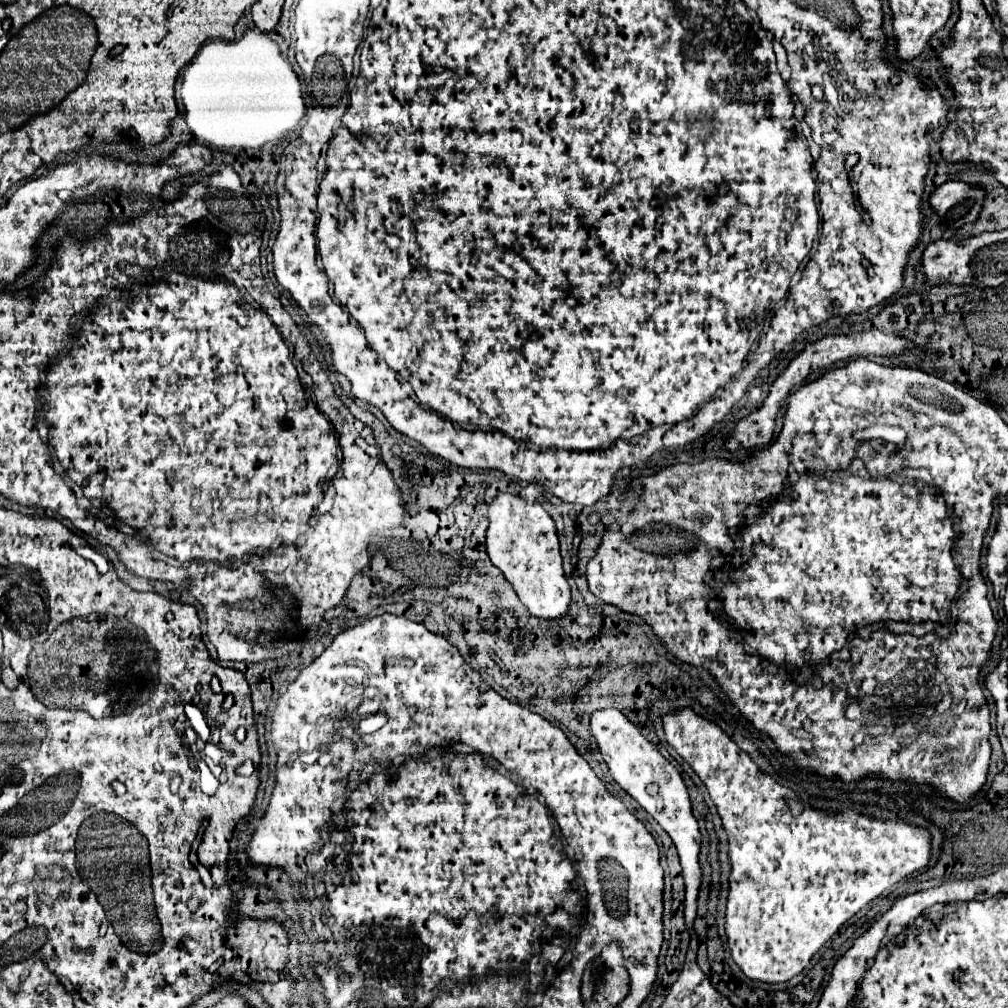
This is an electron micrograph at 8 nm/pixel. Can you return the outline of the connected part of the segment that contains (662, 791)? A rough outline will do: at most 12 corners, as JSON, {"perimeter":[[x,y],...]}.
{"perimeter":[[620,709],[592,735],[612,779],[676,845],[692,931],[700,829],[680,773]]}

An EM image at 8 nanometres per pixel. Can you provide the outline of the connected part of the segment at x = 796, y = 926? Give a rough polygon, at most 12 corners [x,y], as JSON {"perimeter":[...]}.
{"perimeter":[[692,707],[666,741],[728,835],[726,937],[790,981],[928,865],[928,829],[792,811]]}

